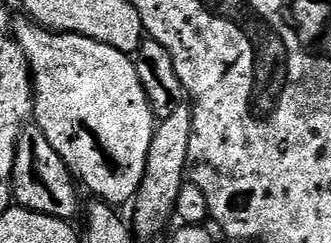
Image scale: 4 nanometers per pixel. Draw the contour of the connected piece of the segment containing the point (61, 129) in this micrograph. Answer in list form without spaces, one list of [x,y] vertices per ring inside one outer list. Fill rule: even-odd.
[[[47,28],[37,29],[37,34],[29,42],[26,42],[26,49],[30,55],[31,65],[34,67],[34,122],[40,127],[40,131],[50,140],[50,144],[59,151],[65,164],[73,175],[92,193],[99,201],[108,203],[109,206],[123,207],[123,202],[131,203],[140,191],[142,176],[146,172],[146,156],[150,156],[150,140],[156,131],[157,117],[152,112],[152,105],[142,88],[142,80],[136,71],[136,63],[131,57],[118,48],[110,48],[110,44],[102,44],[98,40],[90,40],[81,34],[65,34],[53,32]]]

